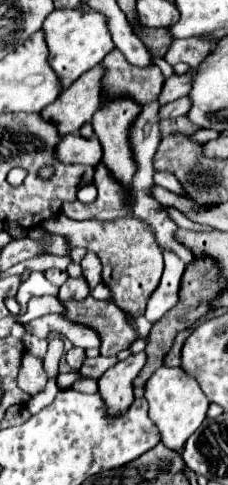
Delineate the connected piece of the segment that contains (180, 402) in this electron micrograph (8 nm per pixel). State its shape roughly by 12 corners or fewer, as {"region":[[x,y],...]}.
{"region":[[182,368],[146,382],[150,418],[178,452],[210,406]]}

